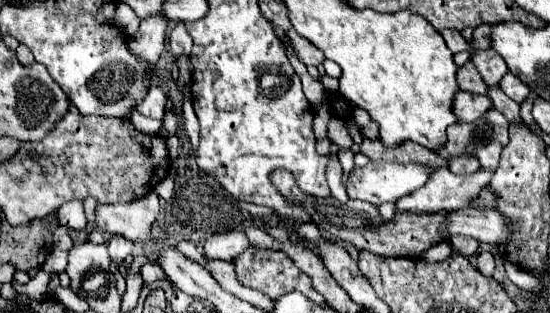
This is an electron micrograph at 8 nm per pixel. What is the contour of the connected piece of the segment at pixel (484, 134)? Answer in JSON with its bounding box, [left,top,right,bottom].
[434,109,508,171]

